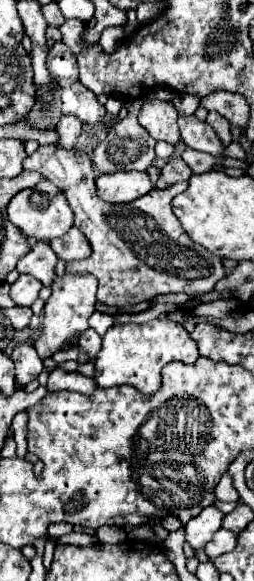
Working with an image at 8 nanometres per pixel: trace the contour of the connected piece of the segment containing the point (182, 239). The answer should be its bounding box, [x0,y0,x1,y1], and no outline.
[24,144,226,308]

